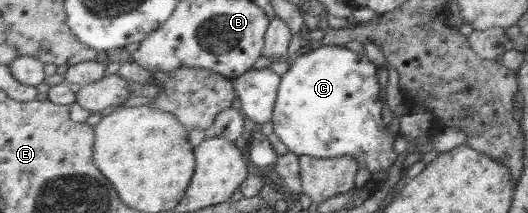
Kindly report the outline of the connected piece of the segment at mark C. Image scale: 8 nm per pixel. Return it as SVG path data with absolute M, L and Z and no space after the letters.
M324 44L296 57L293 64L292 70L283 77L276 116L272 120L275 133L288 147L289 153L318 158L353 156L362 168L368 166L371 174L392 168L399 155L394 150L397 138L392 136L387 123L389 117L385 114L387 107L382 98L385 90L380 86L379 67L364 52Z

